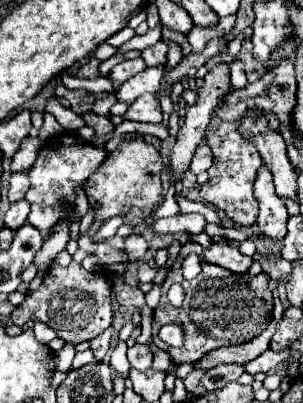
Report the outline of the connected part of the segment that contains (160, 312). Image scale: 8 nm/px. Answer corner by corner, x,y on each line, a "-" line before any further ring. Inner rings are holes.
189,244
189,248
181,246
179,258
175,260
171,272
177,272
177,278
171,280
171,274
167,274
165,282
163,282
163,296
159,306
153,312
153,342
167,350
171,354
171,360
177,364
183,362
197,362
199,358
203,358
207,352
221,348
221,346
233,346
233,344
243,344
251,338
255,338
257,334
261,334
269,322
271,322
271,314
273,314
273,294
269,290
269,276
265,272
257,274
257,276
247,276
247,274
231,274
229,270
223,270
221,266
211,266
209,262
201,262
203,270
195,280
185,280
181,276
181,262
183,262
183,252
195,252
201,258
203,248
199,244
-
169,282
179,282
185,284
185,290
189,290
189,298
185,298
185,304
181,306
181,310
175,310
173,306
169,306
167,302
167,290
169,290
-
199,314
199,334
191,334
191,340
187,340
189,344
185,344
183,348
167,348
159,338
157,332
163,324
173,322
173,324
183,324
185,320
195,320

